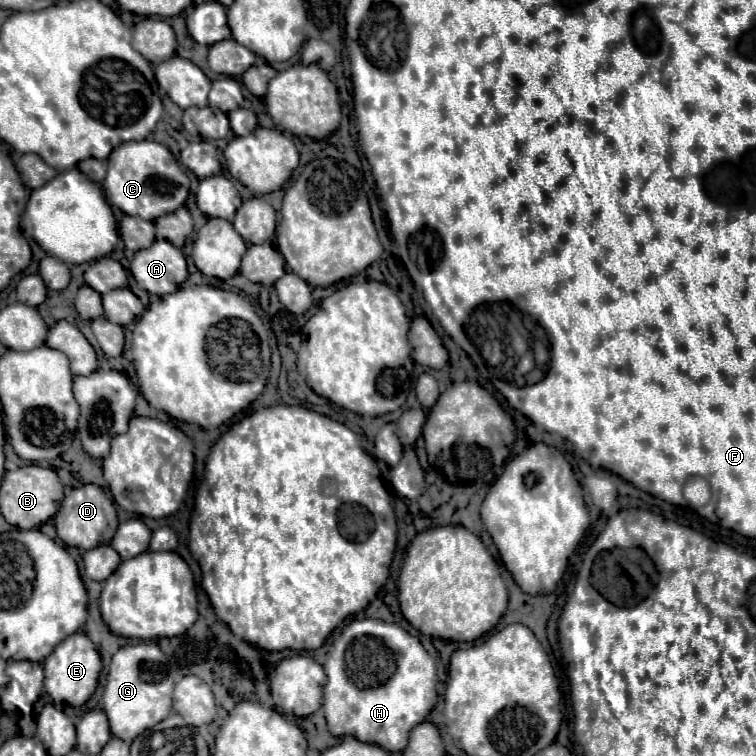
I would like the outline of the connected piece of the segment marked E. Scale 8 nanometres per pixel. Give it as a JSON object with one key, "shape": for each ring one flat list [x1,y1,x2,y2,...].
{"shape":[[75,632,75,636,69,636,67,640,63,640,63,644,55,646,55,652,51,652,47,660,43,660,43,670,45,670,45,690,55,704,65,702,71,706,83,706,97,688,101,658,99,652,95,650,95,644,83,632]]}

